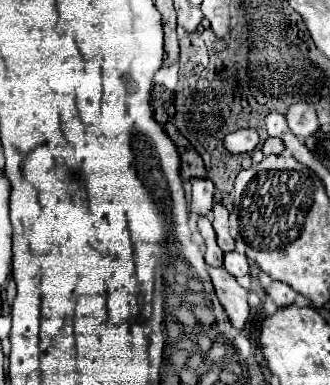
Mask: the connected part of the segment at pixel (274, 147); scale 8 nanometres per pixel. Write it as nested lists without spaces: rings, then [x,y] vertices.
[[[267,137],[267,139],[263,141],[263,145],[261,145],[261,151],[263,151],[263,155],[267,157],[267,155],[273,155],[273,153],[281,153],[281,151],[283,151],[283,145],[281,145],[281,141],[275,139],[275,137]]]

